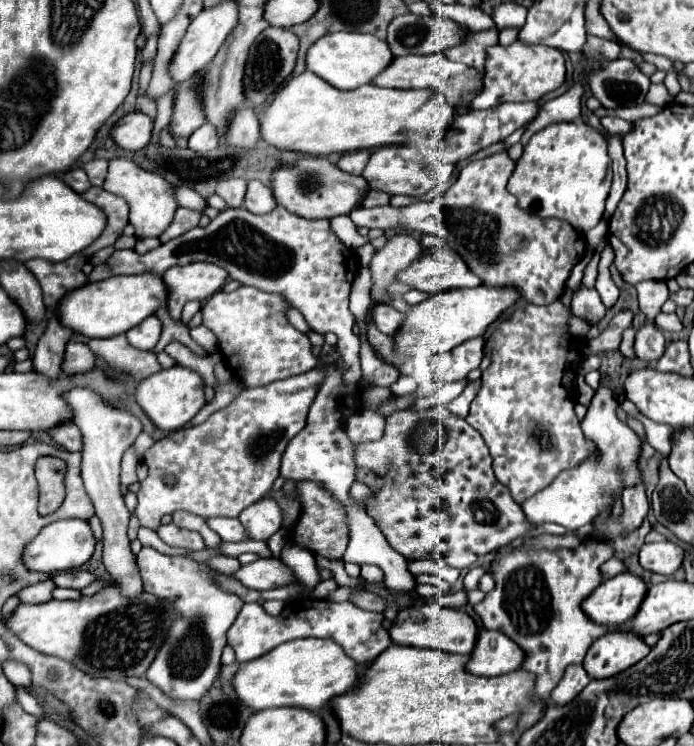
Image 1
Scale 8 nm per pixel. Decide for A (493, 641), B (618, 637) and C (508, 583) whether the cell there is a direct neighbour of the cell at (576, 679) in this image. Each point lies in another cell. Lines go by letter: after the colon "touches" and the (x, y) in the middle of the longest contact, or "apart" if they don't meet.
A: apart
B: touches (586, 671)
C: touches (561, 677)

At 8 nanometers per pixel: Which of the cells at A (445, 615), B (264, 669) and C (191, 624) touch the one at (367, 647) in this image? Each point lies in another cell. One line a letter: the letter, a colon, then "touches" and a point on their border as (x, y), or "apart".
A: touches (390, 637)
B: touches (308, 637)
C: touches (232, 623)

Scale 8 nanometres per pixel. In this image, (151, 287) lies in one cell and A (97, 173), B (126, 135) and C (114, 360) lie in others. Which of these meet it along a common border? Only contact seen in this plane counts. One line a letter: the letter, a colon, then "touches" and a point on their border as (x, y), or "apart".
A: apart
B: apart
C: touches (107, 337)

